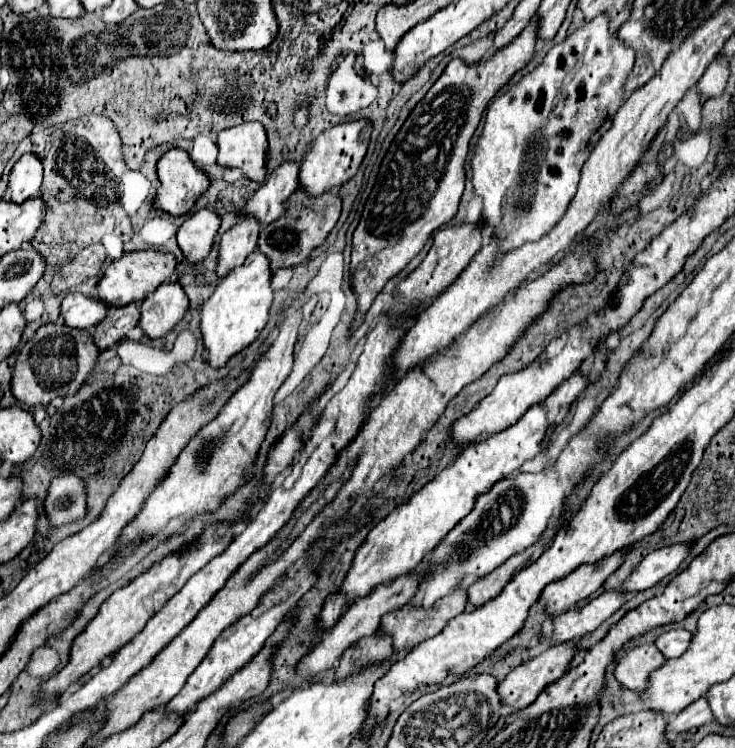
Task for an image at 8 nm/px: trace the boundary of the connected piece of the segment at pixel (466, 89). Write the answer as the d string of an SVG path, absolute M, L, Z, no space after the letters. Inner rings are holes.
M535 16L519 36L495 50L485 62L479 60L467 64L463 58L451 58L443 74L411 110L403 128L397 132L379 166L361 222L353 234L351 276L359 302L357 324L361 324L363 314L385 282L399 274L409 260L421 252L429 236L457 214L465 182L469 142L481 122L483 110L497 90L533 58L537 26L539 18Z

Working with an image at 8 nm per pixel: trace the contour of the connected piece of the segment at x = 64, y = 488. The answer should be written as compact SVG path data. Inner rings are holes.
M71 474L65 478L57 478L53 486L49 486L49 494L45 498L45 512L51 520L51 526L61 526L85 516L85 486L79 478Z

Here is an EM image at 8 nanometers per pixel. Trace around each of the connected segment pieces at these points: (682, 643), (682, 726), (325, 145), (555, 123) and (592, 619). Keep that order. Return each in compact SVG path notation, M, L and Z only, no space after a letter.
M679 628L679 630L669 630L669 632L665 632L665 634L661 634L661 636L657 638L655 646L657 646L667 658L677 658L677 656L685 654L685 650L687 650L689 644L691 644L691 638L693 638L693 634L691 634L689 630L683 630L683 628Z
M701 696L699 700L689 704L685 710L681 710L679 714L669 718L667 732L685 732L689 728L703 726L703 724L707 724L711 720L713 720L713 712L709 708L709 702L707 702L705 696Z
M365 118L347 120L347 122L341 122L325 132L321 132L313 140L311 150L305 154L307 158L303 156L303 160L301 160L301 174L299 174L301 186L305 186L305 190L309 194L323 194L327 190L341 188L349 178L353 178L357 174L357 168L367 154L371 132L373 132L373 124L371 124L371 120L365 120Z
M599 14L583 22L563 42L555 44L541 64L537 64L519 82L493 100L487 110L487 122L471 160L473 188L483 196L483 220L501 238L499 254L517 248L523 242L537 240L549 232L565 214L579 182L581 166L589 150L609 130L613 116L625 104L625 82L633 68L635 52L619 40L617 32L609 30L609 14Z
M609 590L589 600L581 608L571 608L561 616L555 616L555 632L551 636L541 636L541 640L553 638L555 642L577 640L591 630L595 630L601 622L605 622L611 614L615 614L625 604L625 592Z

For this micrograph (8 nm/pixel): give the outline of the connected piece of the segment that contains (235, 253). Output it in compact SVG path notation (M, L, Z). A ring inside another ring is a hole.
M247 216L243 222L237 222L233 228L229 228L219 244L219 264L217 264L217 274L225 276L231 268L241 266L245 258L257 248L261 232L261 222L257 218Z

